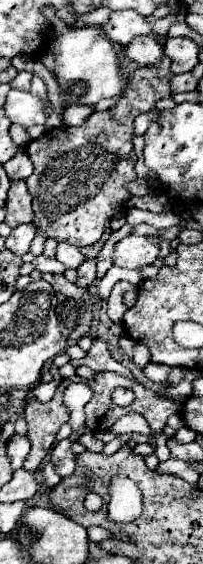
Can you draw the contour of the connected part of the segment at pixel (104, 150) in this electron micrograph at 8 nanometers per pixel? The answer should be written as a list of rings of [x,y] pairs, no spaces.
[[[163,57],[157,65],[137,69],[111,109],[91,113],[91,117],[79,127],[61,125],[57,129],[49,129],[25,147],[35,165],[33,175],[27,177],[35,211],[33,225],[43,229],[45,239],[63,241],[75,247],[93,245],[101,239],[105,225],[113,215],[123,209],[123,203],[131,197],[125,183],[137,179],[131,141],[133,119],[151,111],[159,99],[171,97],[169,79],[173,73],[169,71],[169,65],[171,59]]]

